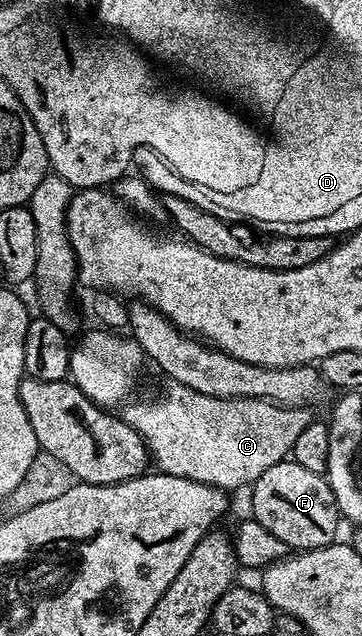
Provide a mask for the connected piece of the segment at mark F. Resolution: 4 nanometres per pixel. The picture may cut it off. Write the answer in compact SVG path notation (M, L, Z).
M292 459L275 463L275 467L267 467L263 475L253 482L252 520L257 521L275 539L279 539L293 551L309 552L319 547L334 544L341 516L335 503L335 495L331 491L328 480L315 471L307 471Z

